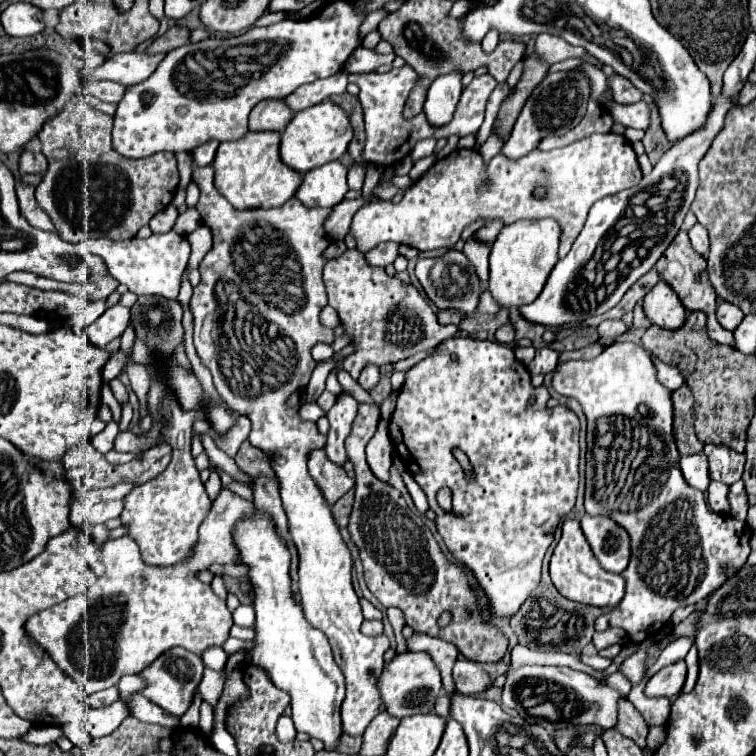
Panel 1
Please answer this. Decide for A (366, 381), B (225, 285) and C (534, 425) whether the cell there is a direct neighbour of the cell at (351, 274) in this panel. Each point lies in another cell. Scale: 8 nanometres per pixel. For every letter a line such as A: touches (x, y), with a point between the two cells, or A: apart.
A: touches (366, 365)
B: touches (324, 283)
C: touches (445, 340)

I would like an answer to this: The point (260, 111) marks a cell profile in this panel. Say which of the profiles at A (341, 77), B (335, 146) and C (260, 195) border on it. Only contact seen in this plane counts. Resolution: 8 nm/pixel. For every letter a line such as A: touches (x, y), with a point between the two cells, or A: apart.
A: touches (289, 106)
B: touches (288, 123)
C: touches (265, 130)

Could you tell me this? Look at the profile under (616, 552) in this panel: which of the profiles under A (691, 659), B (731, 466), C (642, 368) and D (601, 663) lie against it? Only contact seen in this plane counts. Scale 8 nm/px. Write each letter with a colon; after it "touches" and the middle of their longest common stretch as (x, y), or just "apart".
A: apart
B: apart
C: touches (623, 527)
D: apart

